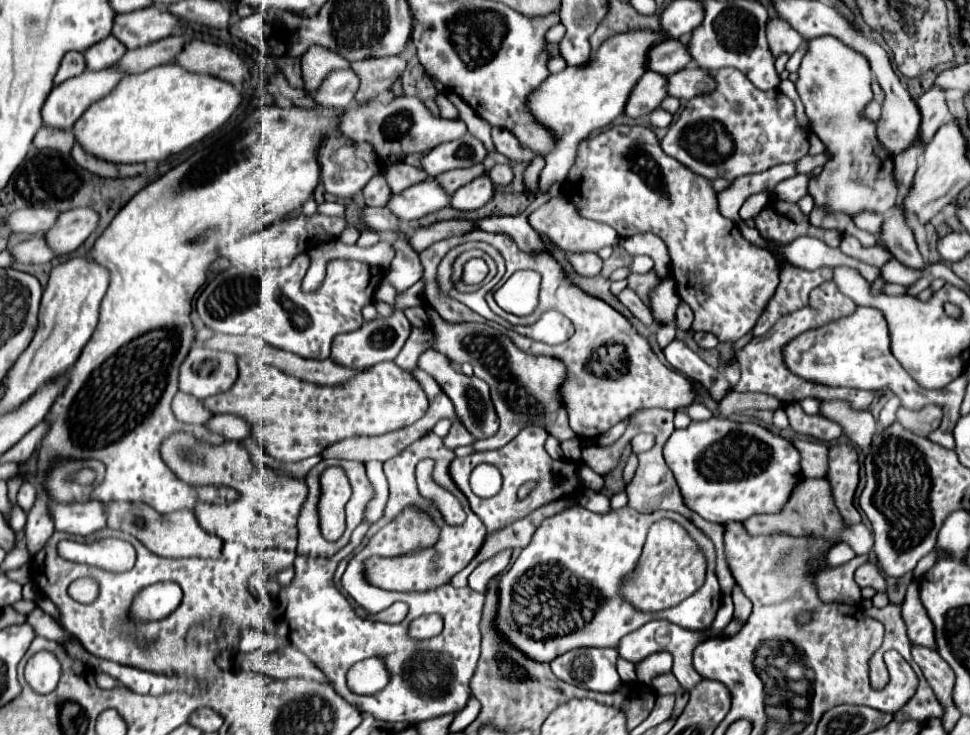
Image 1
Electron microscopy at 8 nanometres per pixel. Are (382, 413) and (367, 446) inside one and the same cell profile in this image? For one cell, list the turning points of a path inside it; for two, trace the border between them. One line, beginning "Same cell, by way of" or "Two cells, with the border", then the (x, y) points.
Two cells, with the border (321, 455), (328, 447), (347, 438), (380, 436), (402, 427), (413, 425), (429, 409), (429, 401), (422, 387)

